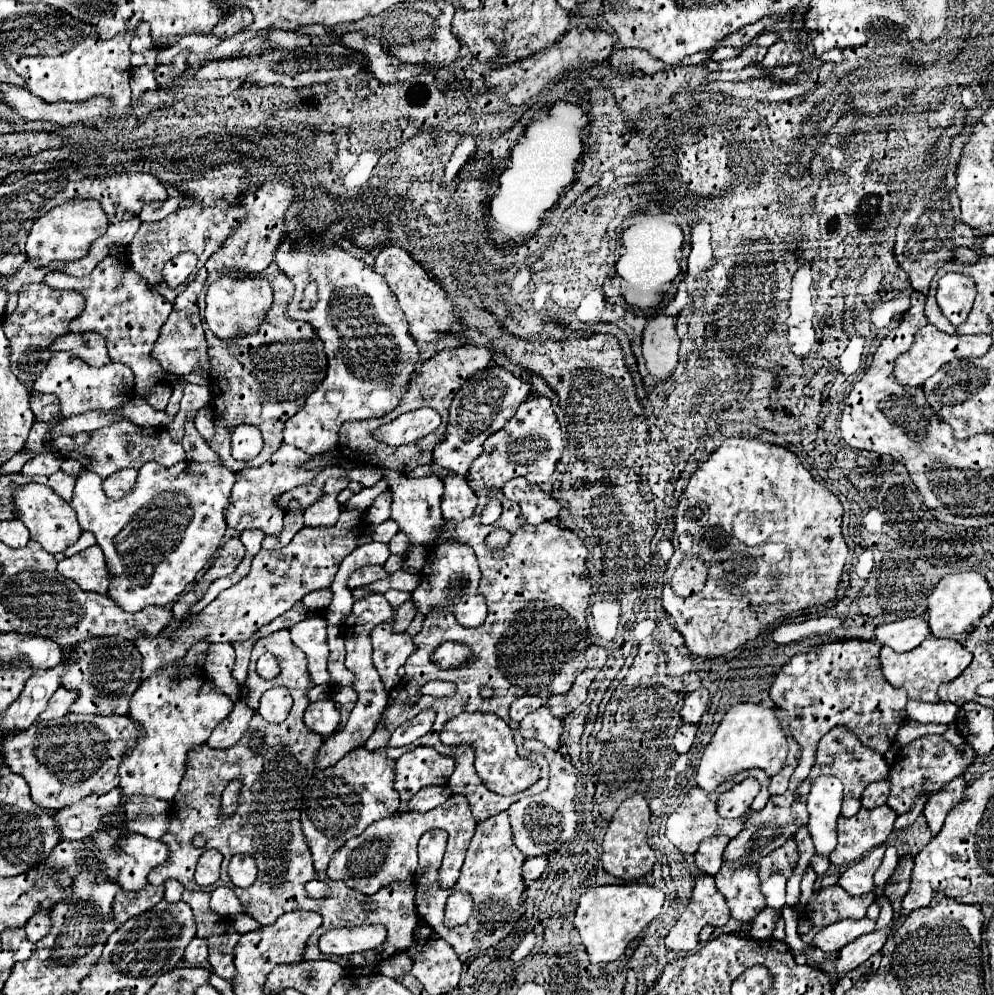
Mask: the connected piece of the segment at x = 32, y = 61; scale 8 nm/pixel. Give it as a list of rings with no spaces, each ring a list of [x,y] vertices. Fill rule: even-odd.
[[[78,26],[82,38],[66,50],[66,54],[54,54],[54,58],[22,58],[22,54],[6,54],[6,64],[20,74],[28,90],[46,102],[84,102],[92,96],[110,96],[112,108],[110,116],[120,118],[130,108],[130,40],[136,36],[136,30],[116,34],[110,40],[102,40],[92,26]]]

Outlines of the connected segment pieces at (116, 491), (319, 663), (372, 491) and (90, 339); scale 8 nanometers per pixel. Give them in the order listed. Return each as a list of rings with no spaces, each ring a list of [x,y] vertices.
[[[126,468],[126,470],[120,470],[116,472],[114,476],[108,476],[102,484],[104,488],[104,494],[112,500],[120,500],[122,496],[126,496],[132,488],[134,488],[134,482],[136,482],[136,476],[138,472],[132,470],[132,468]]]
[[[308,618],[290,628],[292,642],[306,654],[308,674],[314,684],[330,684],[330,672],[326,670],[328,662],[328,644],[326,644],[326,626],[324,618]]]
[[[382,476],[382,480],[370,488],[362,488],[358,494],[354,494],[350,498],[350,502],[344,506],[344,508],[356,508],[356,510],[366,510],[372,506],[372,502],[376,500],[376,496],[382,494],[382,490],[388,490],[388,482],[386,478]]]
[[[70,332],[66,336],[60,336],[52,346],[54,346],[52,352],[60,352],[60,350],[72,352],[90,366],[104,366],[110,362],[106,340],[102,340],[100,334],[94,334],[94,332],[86,332],[86,334]]]

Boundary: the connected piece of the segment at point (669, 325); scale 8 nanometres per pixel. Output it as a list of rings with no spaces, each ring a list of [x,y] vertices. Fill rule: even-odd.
[[[660,310],[654,318],[646,322],[644,328],[642,354],[648,372],[660,380],[670,378],[678,364],[678,348],[680,340],[676,334],[676,322],[672,316]]]

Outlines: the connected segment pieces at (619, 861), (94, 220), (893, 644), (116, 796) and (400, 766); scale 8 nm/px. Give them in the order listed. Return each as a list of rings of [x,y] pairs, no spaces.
[[[636,794],[620,804],[616,814],[612,816],[612,822],[610,822],[604,842],[602,842],[602,848],[604,848],[602,864],[608,874],[632,882],[632,880],[646,876],[652,870],[652,866],[656,862],[656,854],[648,846],[648,838],[646,838],[648,824],[650,824],[650,808],[642,796]]]
[[[68,200],[56,210],[42,216],[30,230],[26,240],[26,256],[34,266],[48,266],[54,261],[77,261],[88,254],[92,242],[106,234],[108,218],[96,200]]]
[[[918,616],[878,626],[874,640],[882,646],[890,646],[896,652],[910,652],[912,648],[920,646],[920,642],[928,636],[928,622],[922,616]]]
[[[118,788],[110,790],[104,796],[88,796],[86,800],[58,810],[52,816],[60,824],[62,838],[66,840],[82,840],[94,834],[102,826],[102,818],[108,814],[116,814],[122,806],[122,794]]]
[[[414,748],[396,760],[396,790],[400,792],[398,812],[408,812],[410,798],[430,784],[446,784],[452,770],[454,758],[438,754],[434,748]]]

